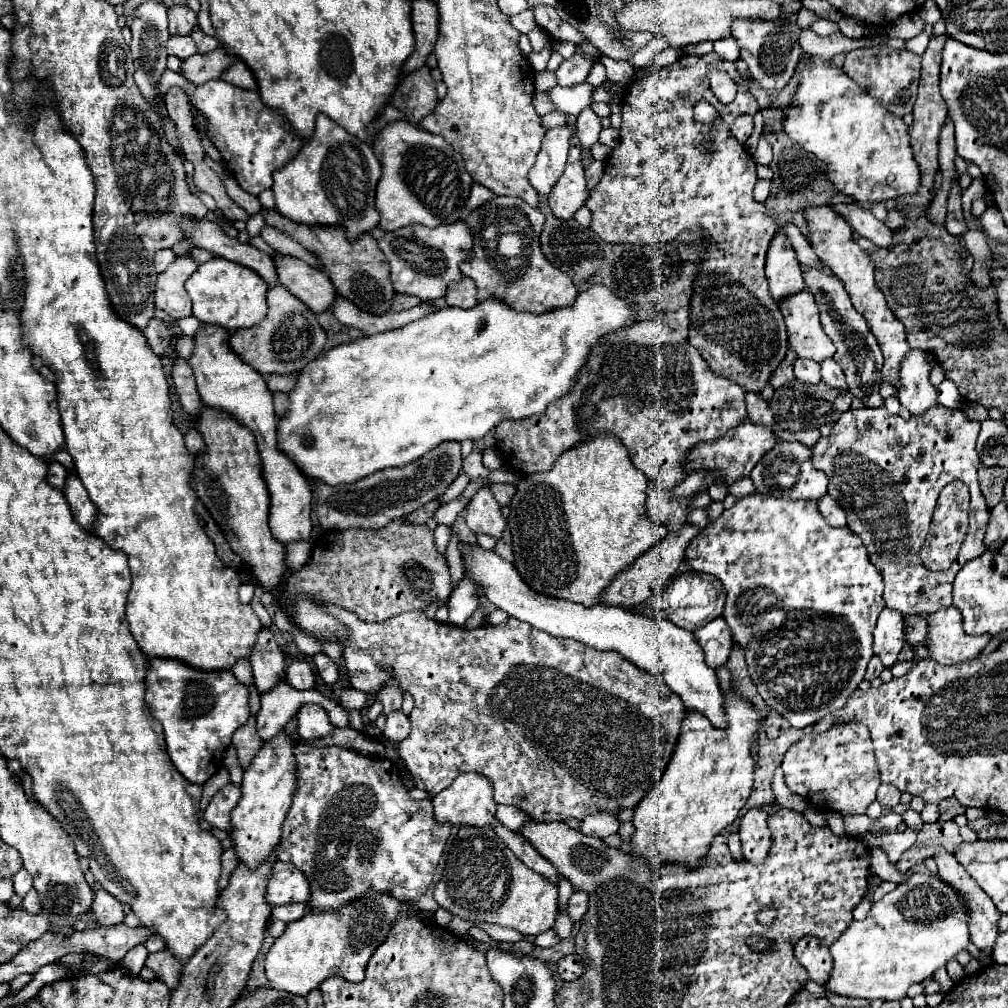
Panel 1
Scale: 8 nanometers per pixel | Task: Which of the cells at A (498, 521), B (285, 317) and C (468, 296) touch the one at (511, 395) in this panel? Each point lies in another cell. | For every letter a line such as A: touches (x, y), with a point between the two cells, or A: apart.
A: apart
B: touches (312, 360)
C: touches (463, 306)

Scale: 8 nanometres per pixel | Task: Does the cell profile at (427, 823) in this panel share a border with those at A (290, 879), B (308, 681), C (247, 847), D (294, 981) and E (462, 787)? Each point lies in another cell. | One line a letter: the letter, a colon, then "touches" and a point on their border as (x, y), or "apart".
A: touches (302, 872)
B: apart
C: touches (295, 792)
D: touches (362, 895)
E: touches (434, 814)

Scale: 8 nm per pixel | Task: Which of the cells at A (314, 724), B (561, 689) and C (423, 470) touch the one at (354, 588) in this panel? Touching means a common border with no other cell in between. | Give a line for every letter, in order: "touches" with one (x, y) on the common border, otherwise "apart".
A: apart
B: touches (353, 612)
C: touches (363, 528)

